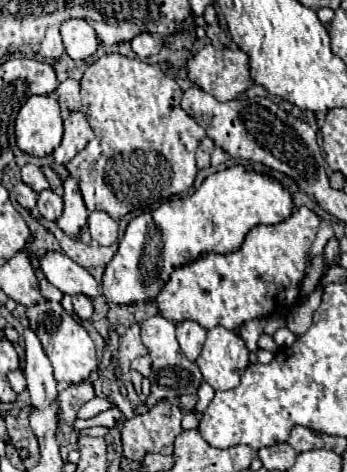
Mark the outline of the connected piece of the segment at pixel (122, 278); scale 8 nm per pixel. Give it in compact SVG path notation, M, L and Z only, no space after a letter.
M233 166L225 168L221 172L215 172L203 180L199 190L187 198L175 198L159 206L157 210L147 211L133 218L125 230L123 242L119 242L119 250L115 258L107 264L103 274L103 294L109 302L115 302L119 306L123 304L141 304L151 302L161 292L161 288L167 284L169 274L185 264L191 264L193 260L201 258L203 254L215 252L215 254L229 254L235 252L247 232L257 224L279 224L285 220L293 210L291 194L273 178L257 174L253 170L247 170L245 166Z

